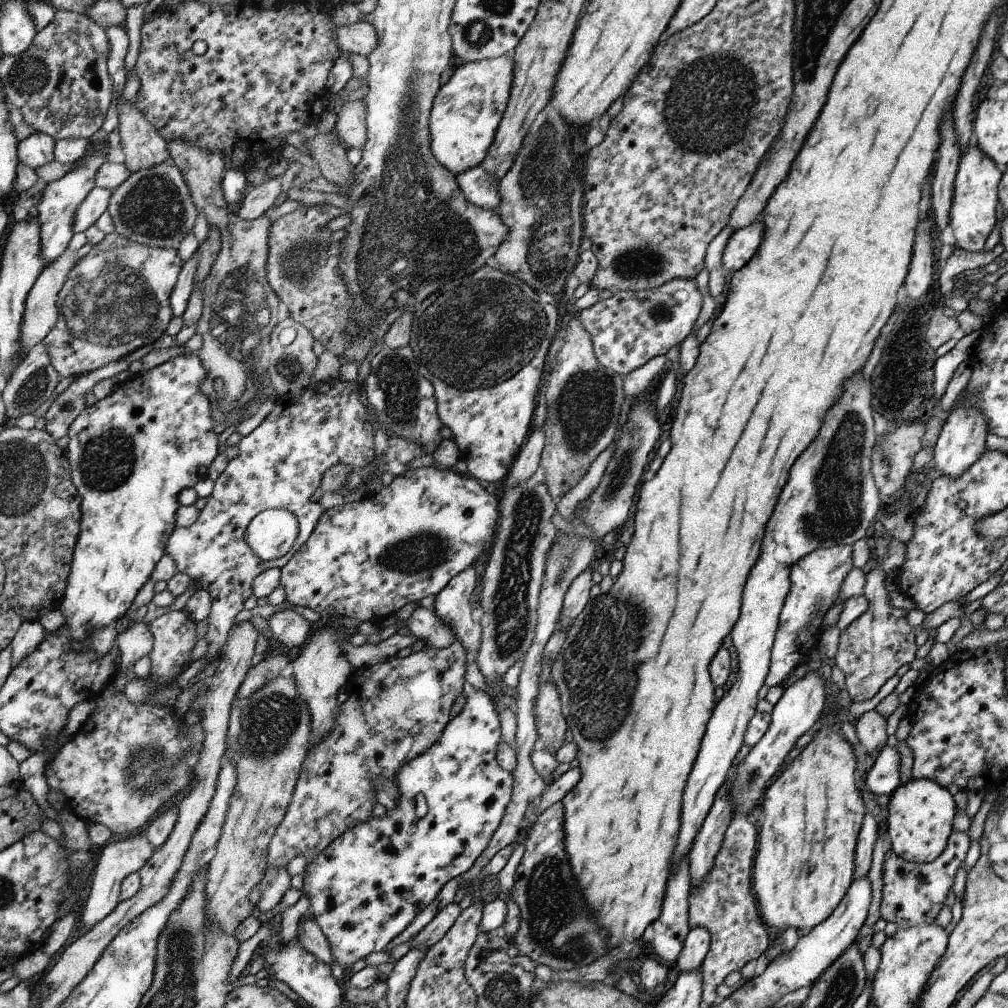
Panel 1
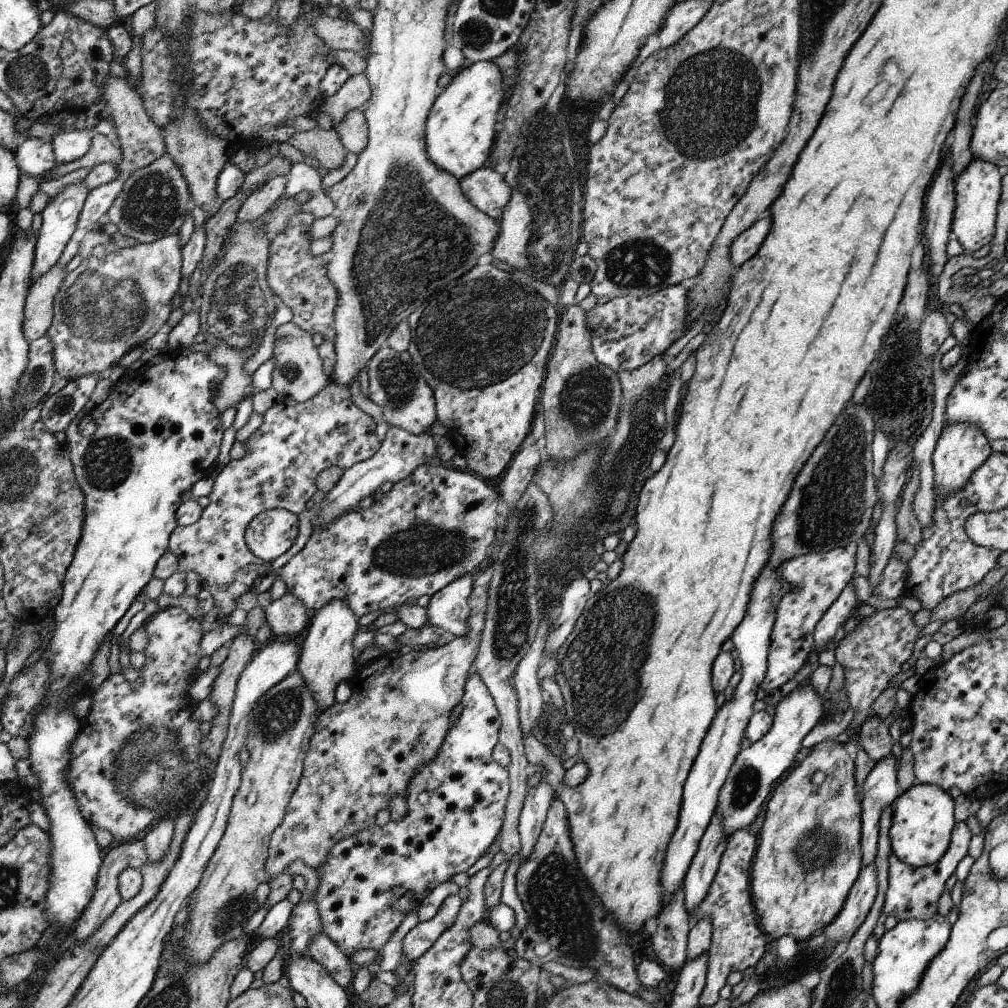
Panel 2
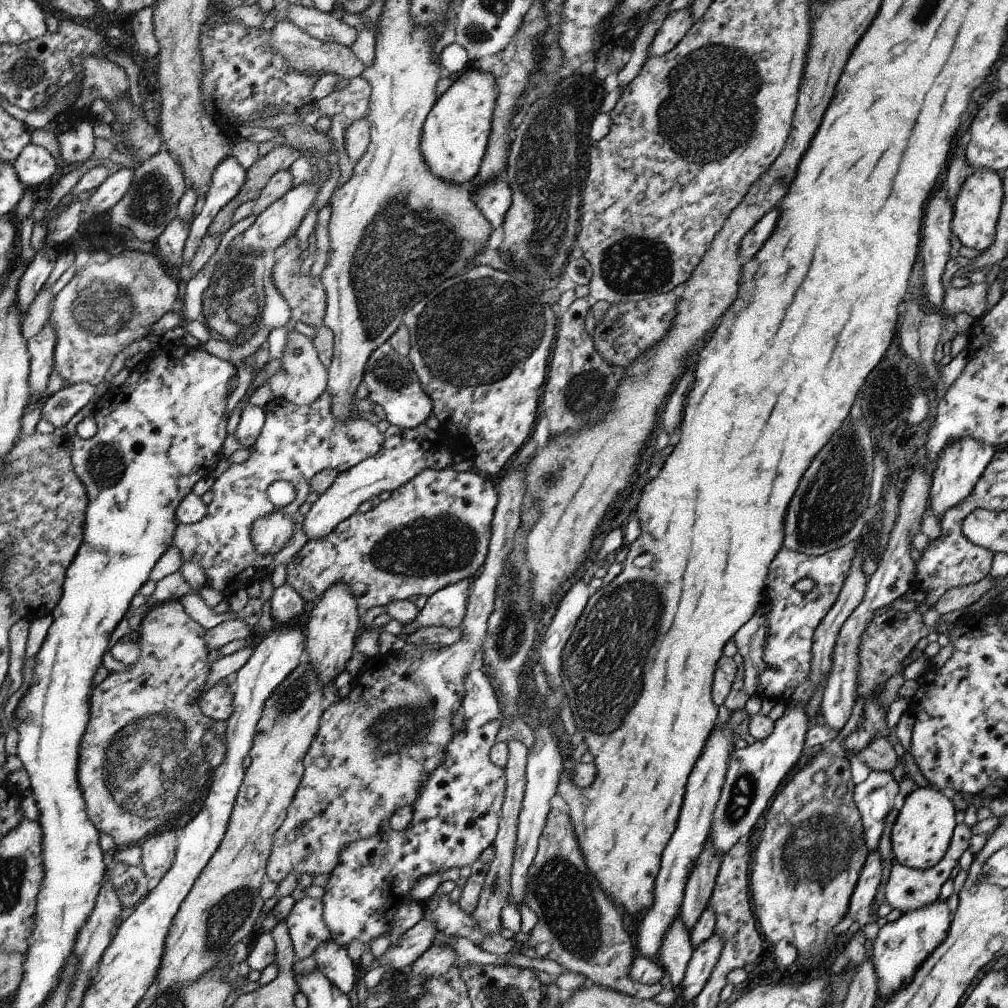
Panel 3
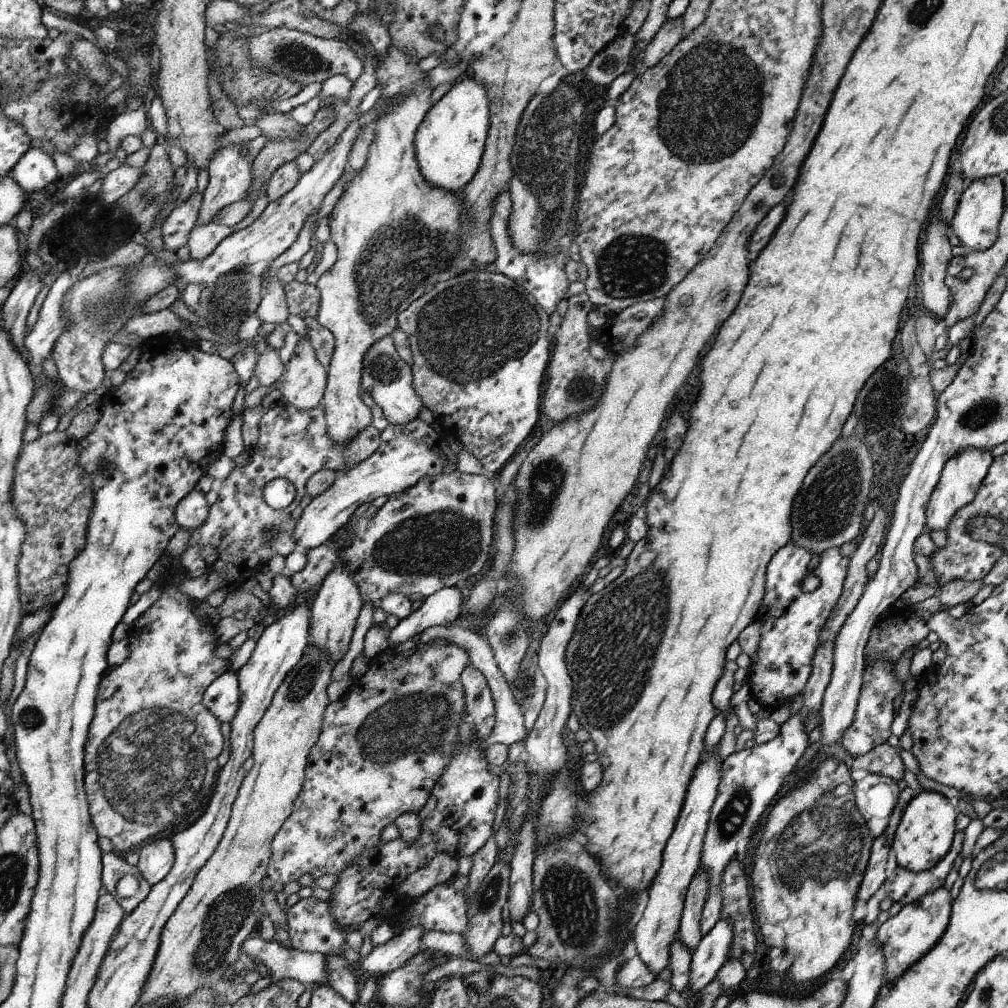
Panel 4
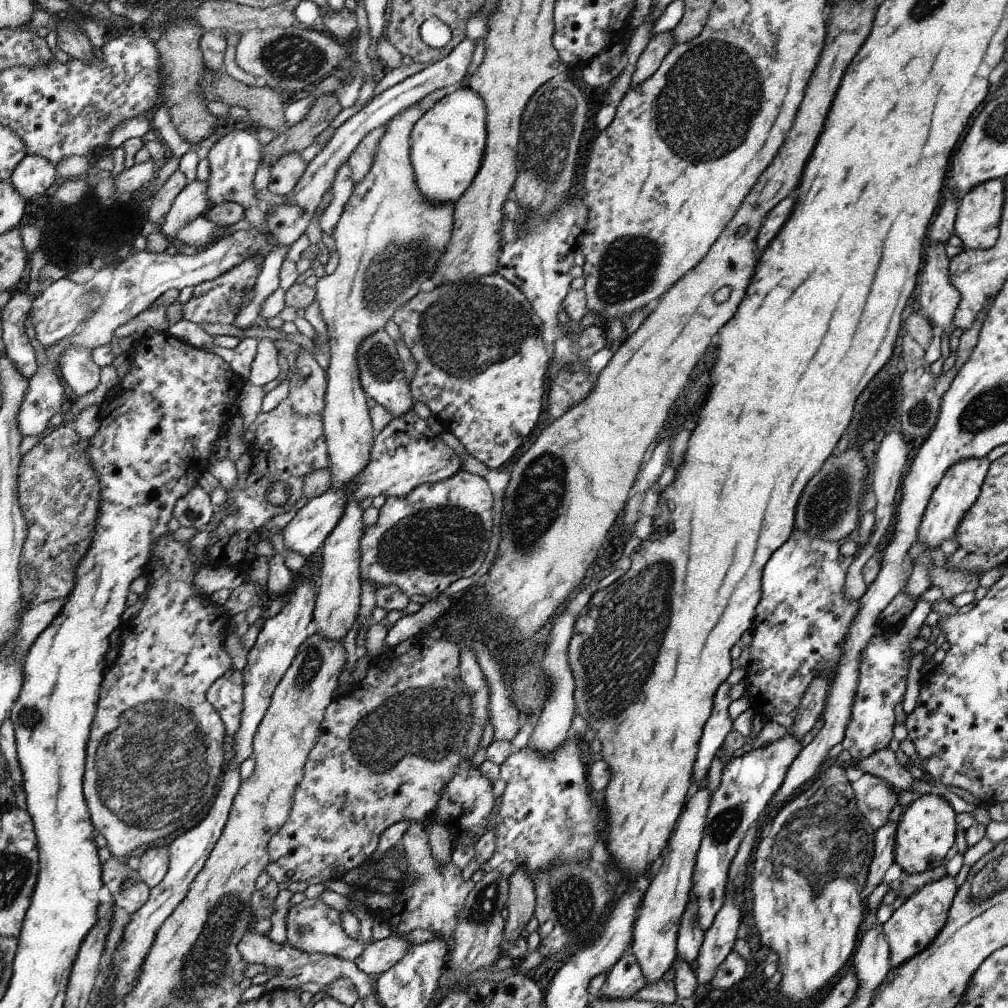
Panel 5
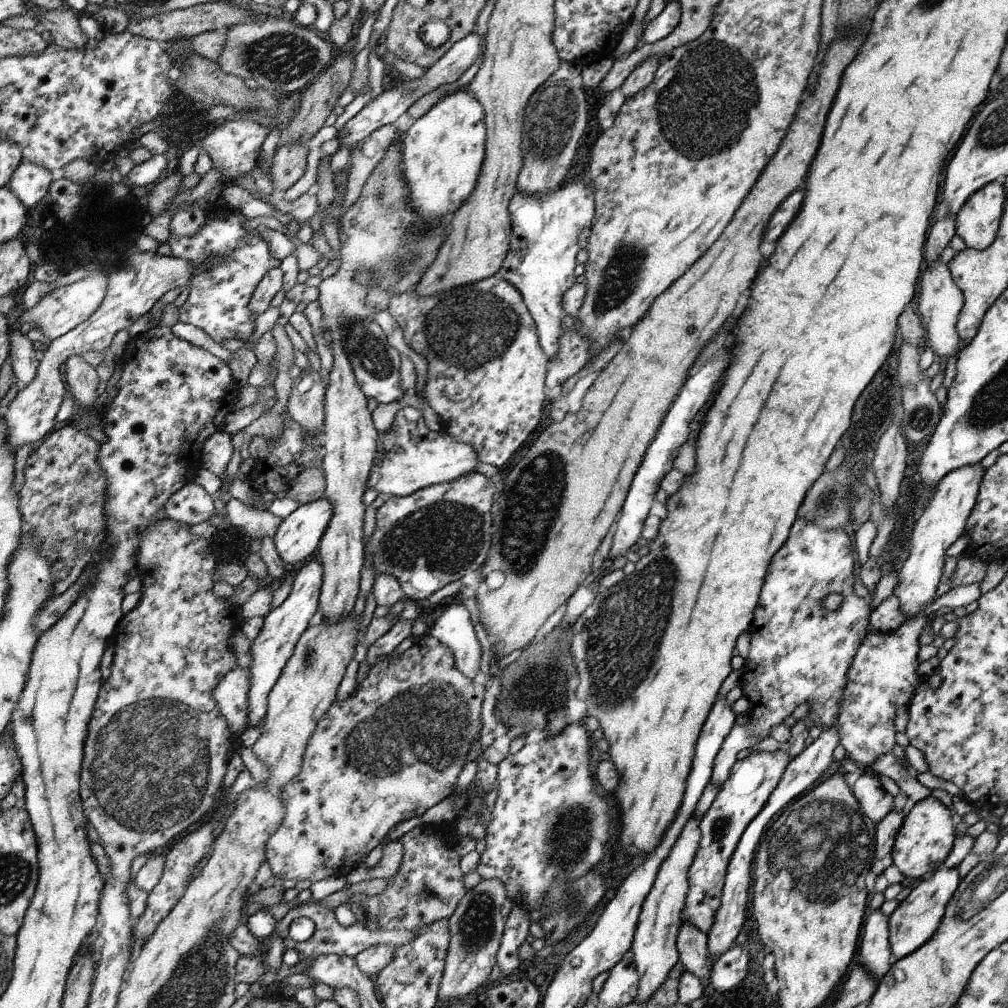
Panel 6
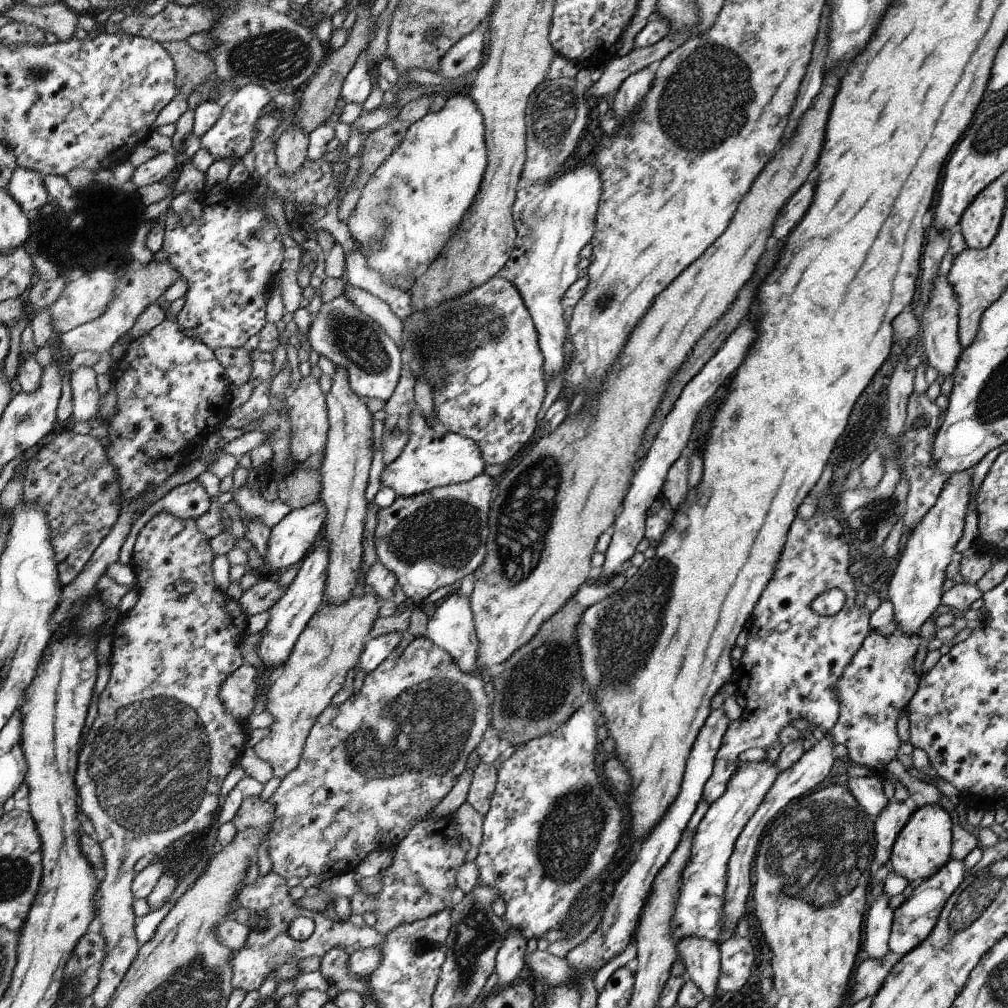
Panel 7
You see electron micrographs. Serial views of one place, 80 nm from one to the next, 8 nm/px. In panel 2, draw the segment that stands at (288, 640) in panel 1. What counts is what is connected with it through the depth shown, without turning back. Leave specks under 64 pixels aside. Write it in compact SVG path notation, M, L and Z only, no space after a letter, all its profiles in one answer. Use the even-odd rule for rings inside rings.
M288 592L264 609L275 638L294 640L309 626L310 617L302 601Z

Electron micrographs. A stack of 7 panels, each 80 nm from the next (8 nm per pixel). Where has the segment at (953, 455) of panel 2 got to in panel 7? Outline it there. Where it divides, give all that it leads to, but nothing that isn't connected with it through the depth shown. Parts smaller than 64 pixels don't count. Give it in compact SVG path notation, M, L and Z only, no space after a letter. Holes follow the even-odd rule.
M973 469L952 473L938 495L936 504L912 529L902 557L887 586L888 599L892 601L897 628L908 634L919 634L921 626L929 624L929 619L941 604L942 584L946 566L952 561L954 547L964 530L964 518L972 494Z

